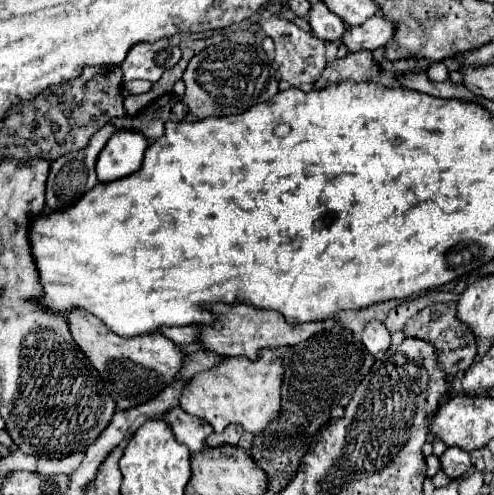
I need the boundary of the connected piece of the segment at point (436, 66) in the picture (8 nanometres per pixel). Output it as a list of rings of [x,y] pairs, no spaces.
[[[433,62],[431,68],[427,70],[427,76],[429,76],[431,80],[435,80],[435,82],[443,82],[443,80],[447,78],[447,68],[445,68],[445,64],[443,64],[443,62]]]

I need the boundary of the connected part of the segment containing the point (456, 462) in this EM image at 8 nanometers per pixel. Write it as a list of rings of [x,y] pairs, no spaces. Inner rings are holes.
[[[447,448],[443,452],[443,456],[439,458],[441,462],[441,470],[449,476],[449,478],[459,478],[463,476],[469,468],[471,468],[471,458],[467,452],[459,450],[459,448]]]

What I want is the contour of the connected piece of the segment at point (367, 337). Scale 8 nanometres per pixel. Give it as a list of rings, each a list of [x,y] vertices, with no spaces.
[[[371,320],[365,324],[365,330],[363,330],[363,344],[365,348],[371,352],[371,354],[379,354],[383,350],[389,348],[391,344],[391,334],[389,330],[385,328],[383,322],[377,322],[377,320]]]

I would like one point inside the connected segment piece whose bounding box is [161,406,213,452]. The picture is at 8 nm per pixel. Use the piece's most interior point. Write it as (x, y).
(189, 430)

